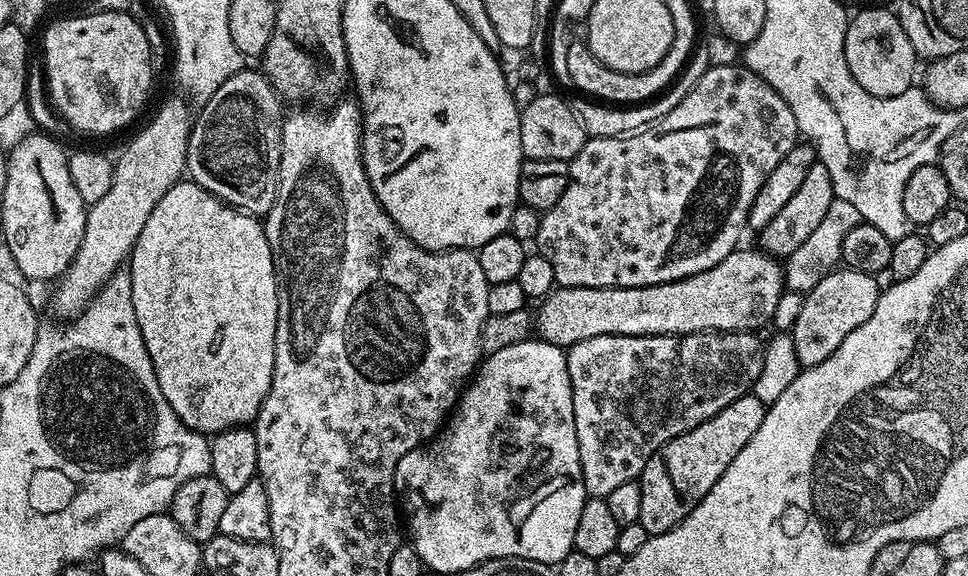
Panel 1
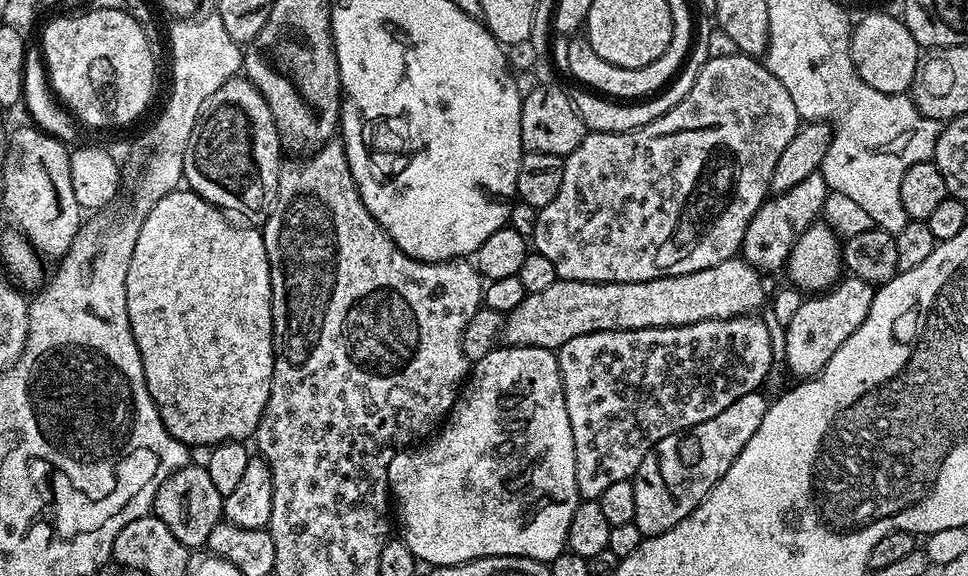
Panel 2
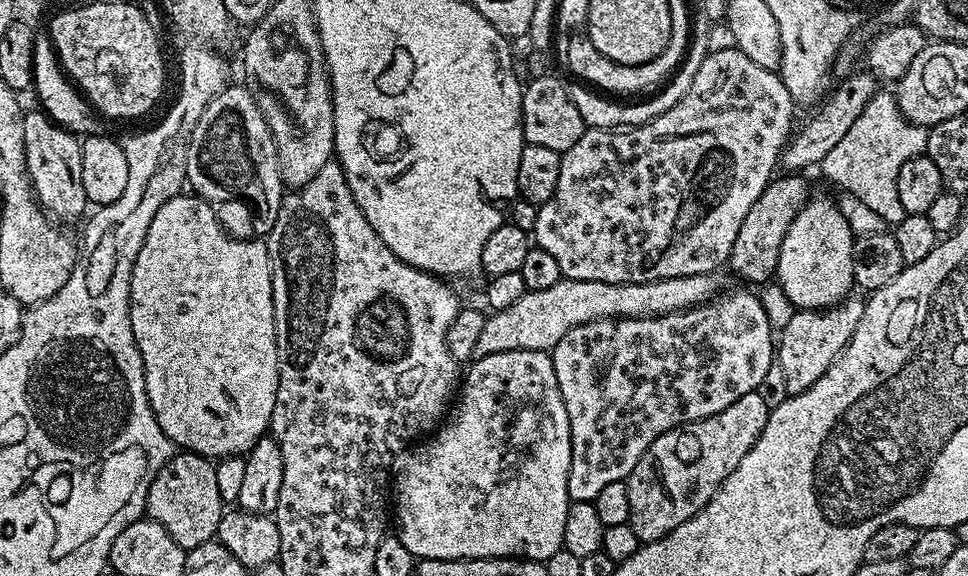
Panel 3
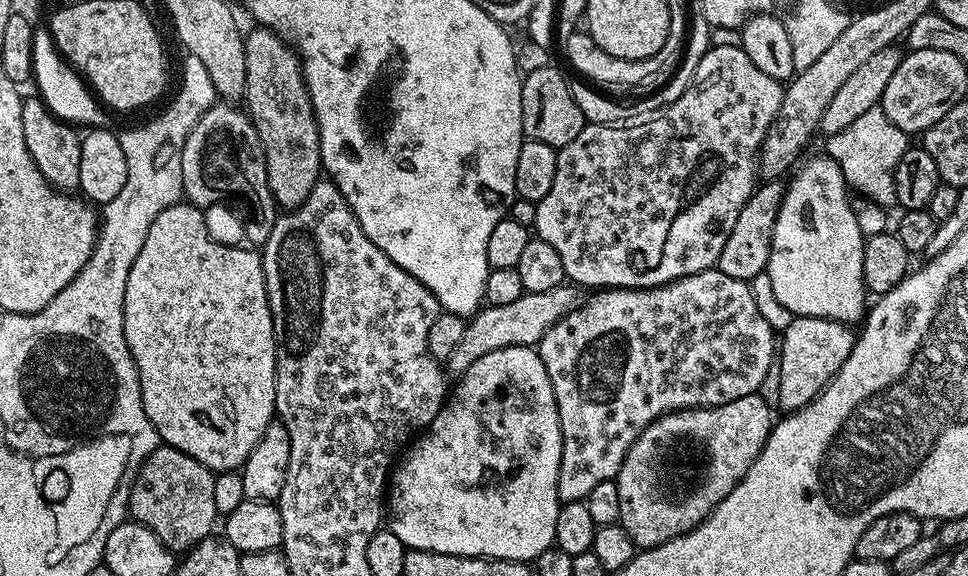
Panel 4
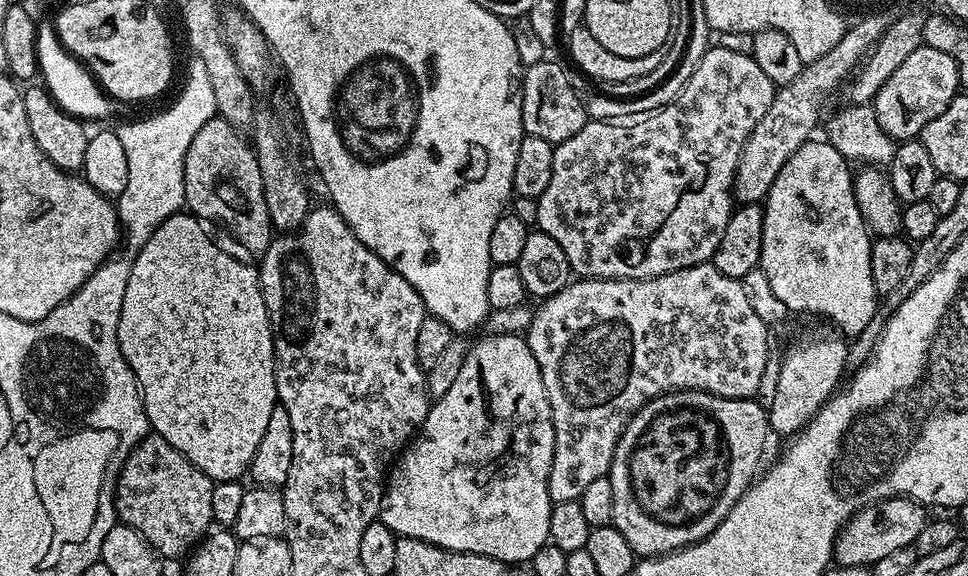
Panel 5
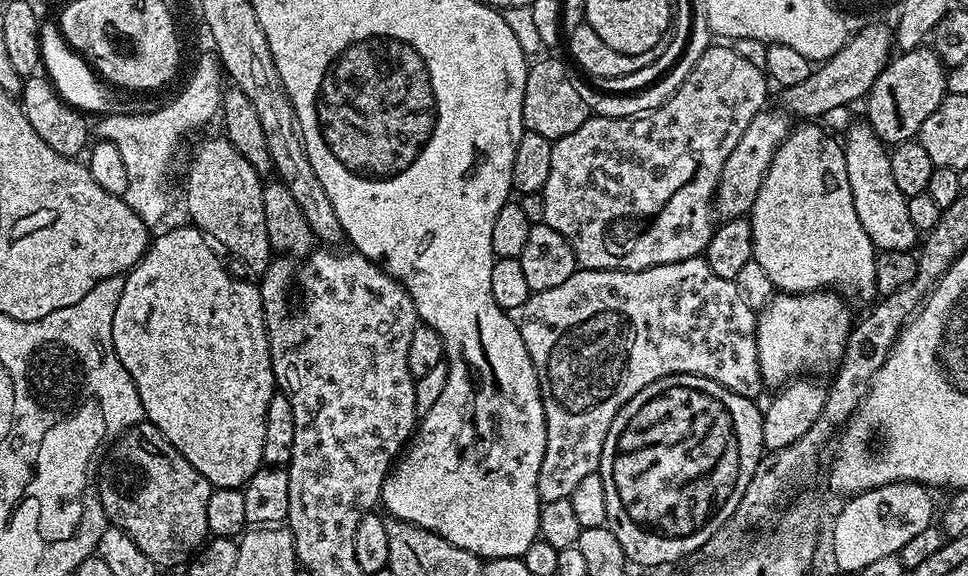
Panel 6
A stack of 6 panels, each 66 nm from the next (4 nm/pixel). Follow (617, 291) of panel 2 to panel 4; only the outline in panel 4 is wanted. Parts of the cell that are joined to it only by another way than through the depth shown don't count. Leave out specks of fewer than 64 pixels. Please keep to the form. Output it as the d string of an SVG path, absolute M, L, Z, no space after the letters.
M571 283L559 284L554 290L545 292L525 292L522 298L510 302L507 306L494 306L488 304L481 307L475 316L467 321L462 338L458 340L458 346L450 350L446 361L446 368L453 377L463 376L478 358L490 354L494 350L502 350L510 346L526 346L527 348L539 345L540 339L567 313L571 312L577 304L581 303L582 296Z

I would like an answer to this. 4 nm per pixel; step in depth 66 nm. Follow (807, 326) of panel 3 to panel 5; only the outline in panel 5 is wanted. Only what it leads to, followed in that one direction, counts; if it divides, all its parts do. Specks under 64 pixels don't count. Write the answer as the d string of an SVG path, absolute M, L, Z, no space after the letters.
M824 332L821 336L804 336L785 354L780 373L776 376L776 385L772 388L772 405L766 408L768 427L775 435L777 432L787 438L795 437L841 387L845 379L844 368L849 367L849 341L832 332Z

